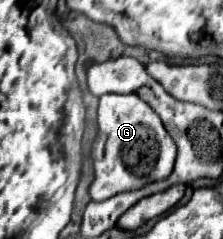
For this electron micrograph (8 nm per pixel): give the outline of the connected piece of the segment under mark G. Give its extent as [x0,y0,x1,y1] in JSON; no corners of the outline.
[90,94,176,202]

